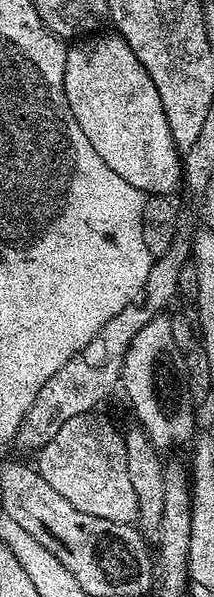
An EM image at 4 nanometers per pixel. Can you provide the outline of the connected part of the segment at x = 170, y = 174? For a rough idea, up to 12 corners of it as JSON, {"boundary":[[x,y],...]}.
{"boundary":[[118,32],[68,49],[65,100],[147,196],[183,185],[149,72]]}

